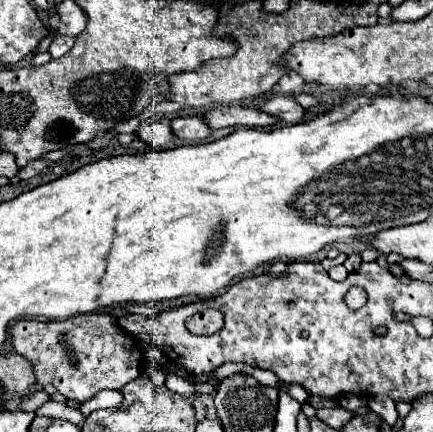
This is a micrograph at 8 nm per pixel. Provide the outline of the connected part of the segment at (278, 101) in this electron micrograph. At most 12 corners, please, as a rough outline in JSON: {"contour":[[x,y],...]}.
{"contour":[[274,96],[264,112],[282,122],[296,124],[304,116],[304,108],[286,96]]}

